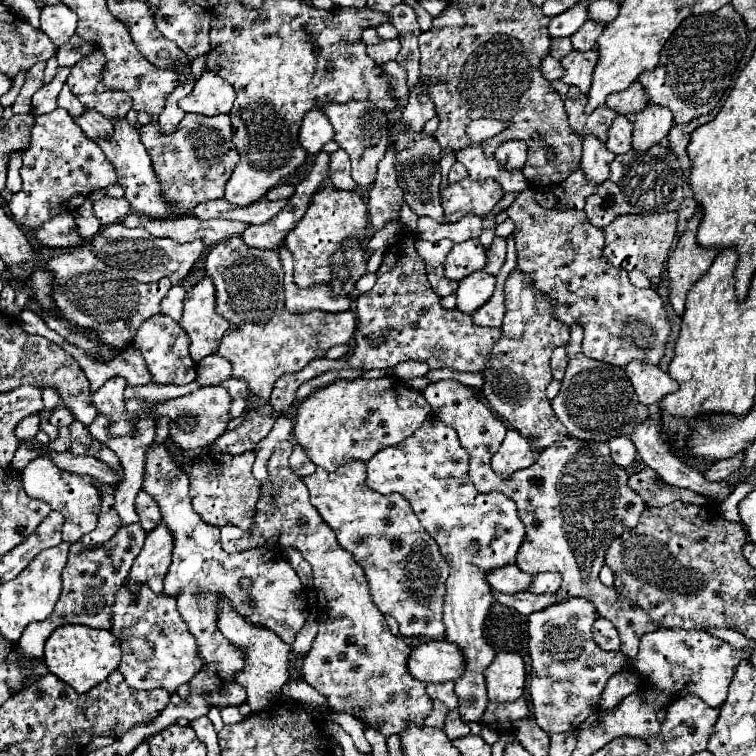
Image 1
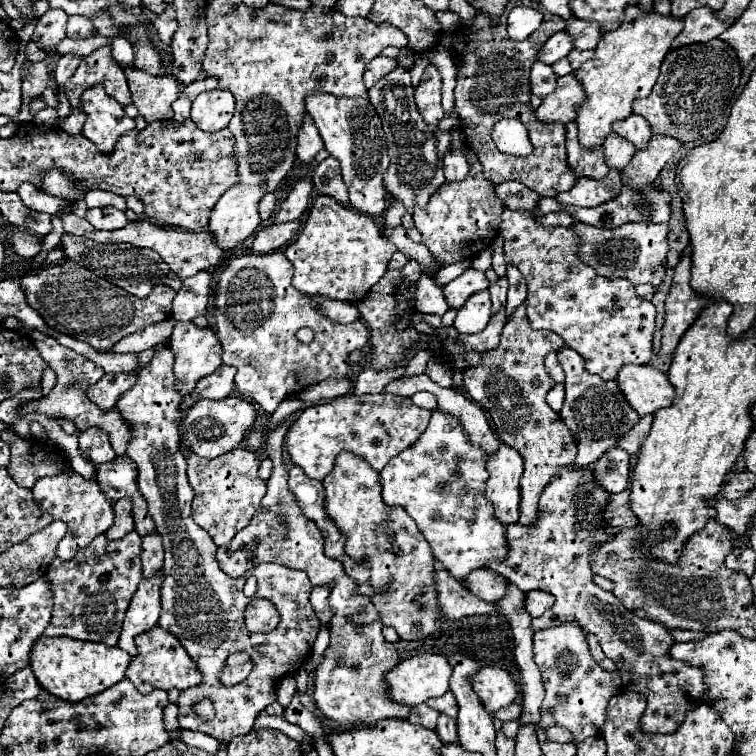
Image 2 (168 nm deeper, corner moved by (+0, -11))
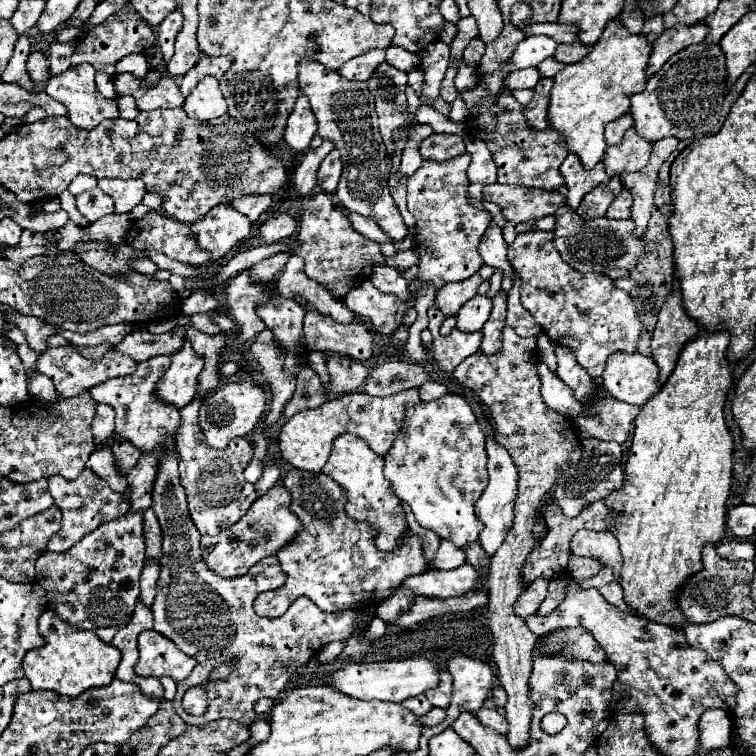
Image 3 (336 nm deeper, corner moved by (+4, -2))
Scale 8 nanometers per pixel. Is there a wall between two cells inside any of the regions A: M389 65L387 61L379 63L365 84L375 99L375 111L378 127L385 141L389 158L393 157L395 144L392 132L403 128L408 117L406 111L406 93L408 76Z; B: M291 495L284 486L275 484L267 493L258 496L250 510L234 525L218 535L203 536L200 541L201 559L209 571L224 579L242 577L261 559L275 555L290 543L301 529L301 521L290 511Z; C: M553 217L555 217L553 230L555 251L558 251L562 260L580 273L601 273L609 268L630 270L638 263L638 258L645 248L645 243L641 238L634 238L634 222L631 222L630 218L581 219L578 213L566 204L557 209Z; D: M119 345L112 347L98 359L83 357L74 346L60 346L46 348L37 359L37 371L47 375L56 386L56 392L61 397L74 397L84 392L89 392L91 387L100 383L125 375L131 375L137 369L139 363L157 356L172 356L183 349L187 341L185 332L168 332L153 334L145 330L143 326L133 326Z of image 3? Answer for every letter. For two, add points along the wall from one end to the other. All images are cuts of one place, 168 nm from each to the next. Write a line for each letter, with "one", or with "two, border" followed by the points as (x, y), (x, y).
A: one
B: one
C: one
D: two, border (112, 348), (128, 354), (138, 363)

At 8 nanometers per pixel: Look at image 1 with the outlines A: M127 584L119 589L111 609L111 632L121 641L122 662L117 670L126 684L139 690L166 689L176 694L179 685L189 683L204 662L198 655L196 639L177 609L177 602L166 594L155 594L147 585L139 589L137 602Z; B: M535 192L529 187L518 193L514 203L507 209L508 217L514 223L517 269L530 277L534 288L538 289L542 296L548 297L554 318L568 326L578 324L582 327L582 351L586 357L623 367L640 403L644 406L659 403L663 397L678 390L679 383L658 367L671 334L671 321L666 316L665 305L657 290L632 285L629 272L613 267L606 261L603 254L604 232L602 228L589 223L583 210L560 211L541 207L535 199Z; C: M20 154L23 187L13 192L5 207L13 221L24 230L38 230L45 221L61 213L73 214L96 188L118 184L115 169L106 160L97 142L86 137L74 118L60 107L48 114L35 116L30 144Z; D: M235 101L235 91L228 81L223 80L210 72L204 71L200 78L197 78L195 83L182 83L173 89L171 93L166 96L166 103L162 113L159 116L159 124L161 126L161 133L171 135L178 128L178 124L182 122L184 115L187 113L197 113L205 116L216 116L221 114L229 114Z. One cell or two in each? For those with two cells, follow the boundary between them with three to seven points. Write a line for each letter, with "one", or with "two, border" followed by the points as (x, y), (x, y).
A: one
B: two, border (657, 366), (643, 360), (634, 359), (623, 367)
C: one
D: two, border (195, 83), (189, 93), (178, 102), (178, 105), (185, 112)

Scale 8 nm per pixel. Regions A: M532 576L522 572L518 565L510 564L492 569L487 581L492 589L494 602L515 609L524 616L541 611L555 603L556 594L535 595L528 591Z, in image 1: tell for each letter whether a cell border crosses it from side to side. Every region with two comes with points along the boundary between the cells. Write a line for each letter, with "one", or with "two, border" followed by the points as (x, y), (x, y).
A: two, border (492, 590), (507, 594), (527, 590)

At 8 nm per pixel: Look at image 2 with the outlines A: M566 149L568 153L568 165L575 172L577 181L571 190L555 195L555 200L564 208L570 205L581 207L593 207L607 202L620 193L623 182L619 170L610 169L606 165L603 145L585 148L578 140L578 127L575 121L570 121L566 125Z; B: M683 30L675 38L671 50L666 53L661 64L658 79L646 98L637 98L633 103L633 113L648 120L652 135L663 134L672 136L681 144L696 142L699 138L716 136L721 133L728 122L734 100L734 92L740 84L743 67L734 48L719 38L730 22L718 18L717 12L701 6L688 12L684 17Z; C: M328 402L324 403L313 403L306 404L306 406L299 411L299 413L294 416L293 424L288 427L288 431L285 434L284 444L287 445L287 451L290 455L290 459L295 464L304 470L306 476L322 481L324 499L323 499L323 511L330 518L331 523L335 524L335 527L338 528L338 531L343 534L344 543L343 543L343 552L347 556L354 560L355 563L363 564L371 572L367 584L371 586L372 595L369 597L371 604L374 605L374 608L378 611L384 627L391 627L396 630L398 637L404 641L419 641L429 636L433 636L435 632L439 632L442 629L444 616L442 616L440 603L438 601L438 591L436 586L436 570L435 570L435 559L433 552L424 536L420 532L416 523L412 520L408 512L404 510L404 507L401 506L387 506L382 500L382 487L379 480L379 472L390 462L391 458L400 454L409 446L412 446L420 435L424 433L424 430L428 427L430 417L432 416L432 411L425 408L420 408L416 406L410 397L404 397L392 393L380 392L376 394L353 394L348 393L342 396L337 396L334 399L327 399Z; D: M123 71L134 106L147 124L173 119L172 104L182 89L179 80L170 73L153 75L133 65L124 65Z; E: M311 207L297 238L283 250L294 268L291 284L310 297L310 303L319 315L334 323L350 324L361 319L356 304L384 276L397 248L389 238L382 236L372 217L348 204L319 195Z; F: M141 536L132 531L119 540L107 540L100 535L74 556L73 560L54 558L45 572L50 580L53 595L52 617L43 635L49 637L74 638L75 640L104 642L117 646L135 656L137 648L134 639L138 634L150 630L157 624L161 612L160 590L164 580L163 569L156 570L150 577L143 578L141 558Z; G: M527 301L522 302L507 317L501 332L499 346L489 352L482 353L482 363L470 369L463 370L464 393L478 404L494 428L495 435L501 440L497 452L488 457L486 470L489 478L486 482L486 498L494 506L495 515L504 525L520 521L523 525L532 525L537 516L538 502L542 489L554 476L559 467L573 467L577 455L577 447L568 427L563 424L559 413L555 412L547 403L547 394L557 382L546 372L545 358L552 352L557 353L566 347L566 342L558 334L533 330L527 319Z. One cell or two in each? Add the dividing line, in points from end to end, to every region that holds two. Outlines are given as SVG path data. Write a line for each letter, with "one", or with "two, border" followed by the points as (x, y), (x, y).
A: two, border (611, 169), (600, 178), (586, 175), (577, 178)
B: two, border (718, 37), (716, 36), (702, 42), (678, 45), (671, 49)
C: two, border (378, 473), (359, 455), (350, 451), (343, 451), (335, 459), (333, 470), (322, 480)
D: one
E: two, border (309, 296), (313, 294), (326, 295), (334, 299), (349, 301), (355, 305)
F: two, border (143, 578), (137, 585), (125, 610), (117, 644)
G: two, border (501, 443), (513, 447), (520, 454), (523, 462), (523, 471), (519, 480), (519, 520)

